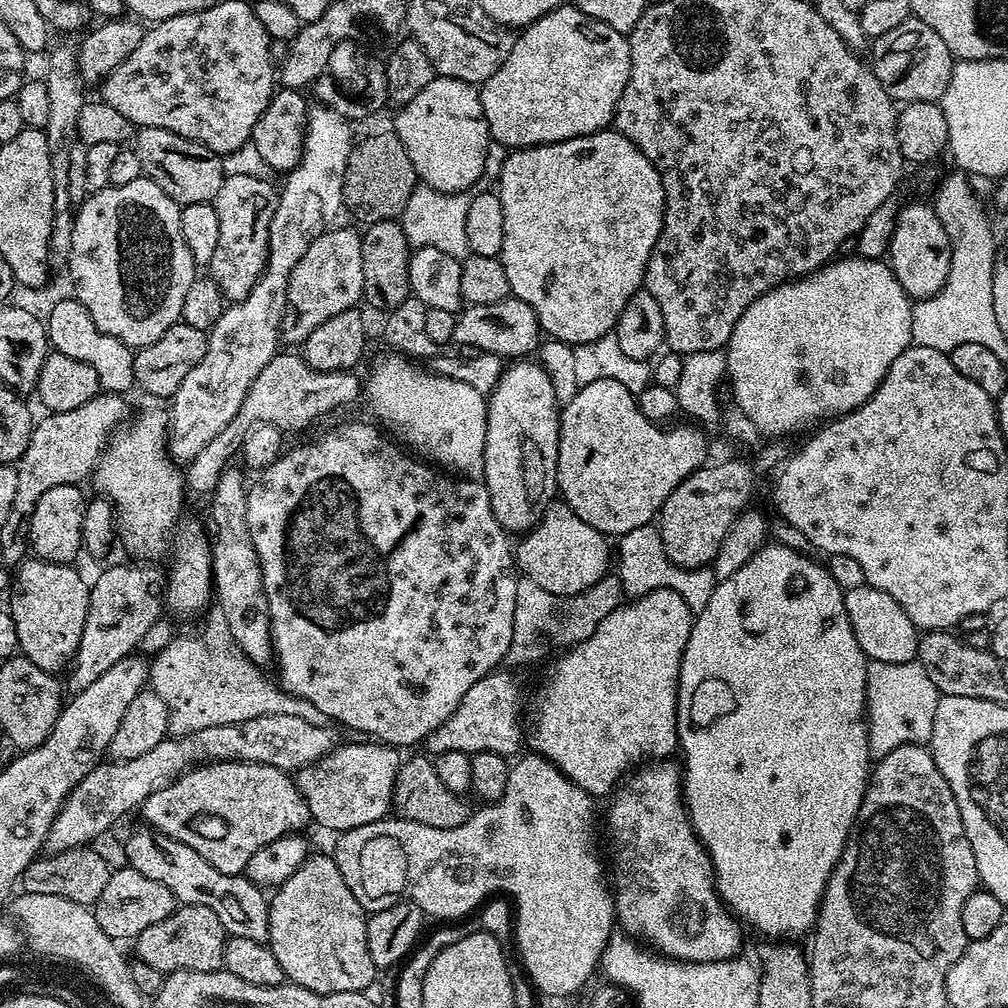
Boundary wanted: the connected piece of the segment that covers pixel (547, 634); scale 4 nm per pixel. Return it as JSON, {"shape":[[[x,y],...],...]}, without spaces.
{"shape":[[[610,572],[602,577],[592,587],[579,592],[576,596],[567,597],[563,602],[561,599],[550,594],[548,590],[543,590],[542,586],[536,585],[535,581],[525,576],[517,577],[514,592],[514,623],[513,633],[511,635],[510,650],[503,658],[503,665],[508,668],[522,666],[528,662],[536,662],[554,650],[572,647],[580,644],[582,641],[589,640],[606,616],[619,608],[624,602],[625,594],[622,590],[621,580],[617,573]]]}

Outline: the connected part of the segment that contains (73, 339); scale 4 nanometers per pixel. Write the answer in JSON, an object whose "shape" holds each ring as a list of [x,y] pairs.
{"shape":[[[69,298],[58,301],[46,315],[46,327],[49,345],[55,351],[66,354],[66,358],[78,358],[78,362],[91,366],[94,374],[98,374],[98,382],[105,393],[128,394],[128,391],[133,391],[136,383],[133,349],[118,338],[98,330],[98,326],[94,326],[94,318],[90,318],[80,300]]]}

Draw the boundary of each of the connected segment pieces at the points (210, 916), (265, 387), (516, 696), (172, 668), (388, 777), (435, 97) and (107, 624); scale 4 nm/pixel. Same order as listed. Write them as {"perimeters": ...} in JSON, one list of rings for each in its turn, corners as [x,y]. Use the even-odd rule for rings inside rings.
{"perimeters":[[[[180,904],[169,916],[162,918],[162,922],[154,922],[154,926],[136,936],[134,956],[136,960],[146,962],[146,966],[154,966],[161,974],[178,970],[219,972],[224,967],[225,939],[222,922],[218,922],[218,914],[214,914],[210,906]]],[[[292,350],[277,351],[262,372],[250,386],[246,398],[242,402],[236,419],[231,420],[225,428],[200,451],[187,465],[186,484],[196,492],[211,493],[224,469],[233,463],[232,455],[239,453],[242,447],[242,430],[248,430],[255,425],[273,424],[281,433],[300,432],[311,426],[315,420],[323,418],[327,412],[340,408],[343,404],[352,404],[362,396],[362,380],[355,371],[323,372],[314,370],[306,363],[303,355],[296,356]],[[288,351],[288,352],[284,352]],[[240,428],[242,428],[240,430]]],[[[497,670],[482,677],[458,702],[454,714],[428,735],[427,751],[437,754],[444,751],[462,751],[469,754],[493,752],[512,758],[520,748],[520,688],[508,670]]],[[[216,612],[212,622],[202,622],[202,634],[198,636],[175,635],[168,646],[153,655],[149,663],[149,687],[162,698],[167,706],[168,730],[171,735],[185,736],[209,726],[233,725],[234,722],[250,721],[263,715],[285,714],[303,718],[310,726],[330,726],[331,720],[314,703],[292,696],[266,680],[263,672],[243,654],[227,625],[226,614]]],[[[341,743],[322,758],[297,768],[294,773],[309,817],[324,828],[333,828],[336,834],[383,820],[393,811],[392,791],[400,772],[401,753],[390,744],[364,743],[368,744]]],[[[437,76],[430,82],[430,86],[424,87],[415,98],[410,98],[396,116],[394,131],[396,136],[406,146],[406,154],[410,154],[410,162],[414,162],[414,170],[419,183],[429,184],[434,190],[443,192],[467,193],[468,188],[475,189],[480,176],[485,175],[484,167],[488,157],[488,123],[482,114],[482,102],[480,101],[480,89],[475,84],[467,84],[461,80],[455,80],[449,76]]],[[[132,562],[136,564],[116,564],[113,568],[108,568],[100,577],[95,581],[91,581],[88,590],[88,609],[86,610],[86,626],[82,626],[82,642],[78,642],[78,650],[76,651],[76,657],[72,660],[70,667],[67,669],[66,677],[68,676],[68,684],[66,680],[66,688],[69,693],[75,694],[86,690],[86,686],[90,686],[90,682],[95,682],[96,679],[102,678],[102,674],[106,674],[106,670],[110,670],[110,666],[114,666],[114,662],[118,662],[122,658],[133,655],[139,649],[140,643],[144,636],[146,636],[147,630],[154,624],[156,620],[159,620],[162,613],[166,608],[166,572],[162,567],[159,568],[159,563],[156,562]]]]}

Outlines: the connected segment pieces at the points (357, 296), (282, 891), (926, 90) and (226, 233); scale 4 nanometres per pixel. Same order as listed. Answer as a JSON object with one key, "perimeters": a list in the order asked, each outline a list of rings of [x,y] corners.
{"perimeters":[[[[329,227],[321,236],[314,238],[306,254],[302,254],[294,270],[290,270],[284,317],[280,323],[280,334],[285,345],[303,345],[305,338],[314,334],[322,322],[361,303],[364,294],[361,233],[352,228],[336,227]]],[[[309,855],[308,860],[286,878],[280,887],[271,893],[268,901],[268,947],[274,950],[274,958],[282,965],[285,977],[291,983],[318,994],[338,994],[339,992],[368,992],[375,982],[378,969],[374,958],[370,958],[370,946],[366,942],[368,916],[364,907],[350,894],[342,870],[338,870],[331,855]]],[[[915,18],[902,22],[902,26],[890,30],[890,34],[882,34],[882,38],[871,41],[871,52],[870,67],[872,73],[878,78],[878,82],[882,82],[886,94],[890,94],[893,101],[896,102],[939,101],[952,77],[954,57],[946,46],[946,42],[942,42],[942,38],[938,38],[938,34],[934,34],[934,30],[930,30],[930,26],[926,26],[926,22]]],[[[234,174],[225,176],[222,190],[218,190],[216,195],[218,247],[206,268],[218,290],[222,290],[225,301],[246,298],[268,261],[268,231],[278,199],[277,189],[272,189],[272,183],[271,179],[254,178],[250,174]]]]}

